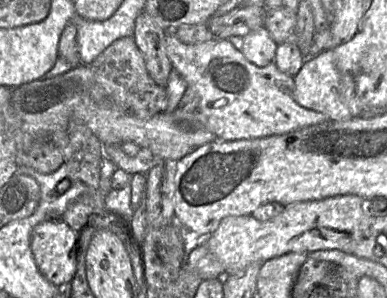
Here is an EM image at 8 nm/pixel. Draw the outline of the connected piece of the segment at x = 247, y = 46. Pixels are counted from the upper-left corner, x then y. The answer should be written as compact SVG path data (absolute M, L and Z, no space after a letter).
M265 26L250 32L243 39L242 53L258 67L265 67L274 61L277 44Z

